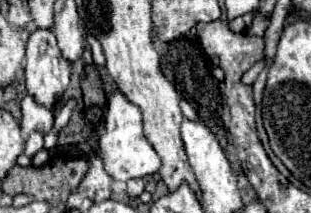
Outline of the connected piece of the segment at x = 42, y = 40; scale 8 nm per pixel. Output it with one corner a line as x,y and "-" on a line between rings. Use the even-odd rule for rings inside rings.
36,29
26,45
26,87
34,101
46,109
52,109
64,95
70,81
70,63
62,59
56,37
52,31

